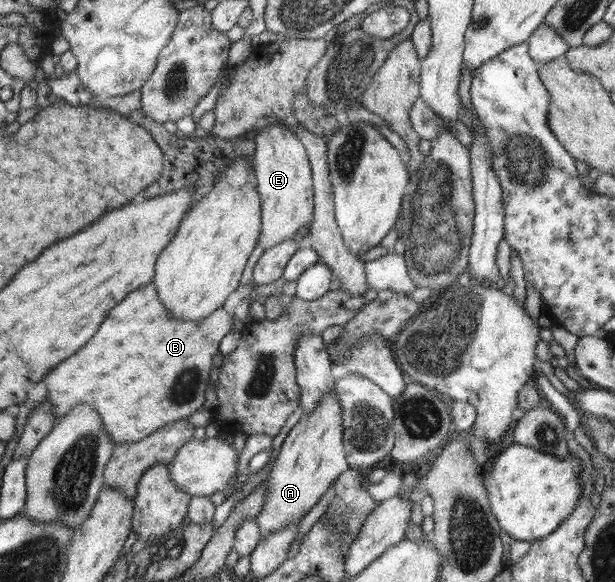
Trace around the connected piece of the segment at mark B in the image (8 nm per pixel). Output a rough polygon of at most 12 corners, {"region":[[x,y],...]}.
{"region":[[153,284],[47,374],[114,444],[202,408],[234,318],[169,316]]}

